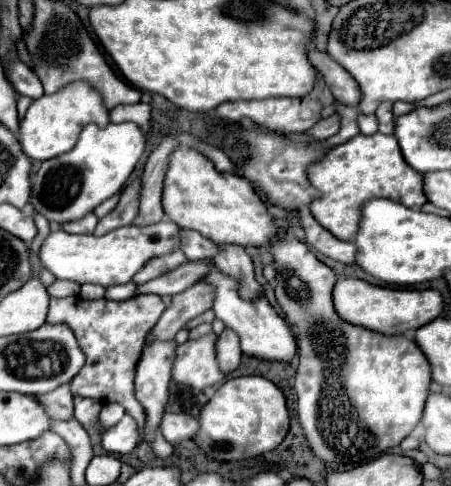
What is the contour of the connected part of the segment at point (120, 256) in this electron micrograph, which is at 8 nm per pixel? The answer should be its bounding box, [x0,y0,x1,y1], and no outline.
[39,220,181,288]

